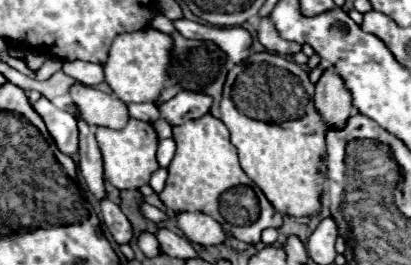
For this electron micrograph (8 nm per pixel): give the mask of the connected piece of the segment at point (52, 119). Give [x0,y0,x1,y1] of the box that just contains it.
[32,97,78,155]

